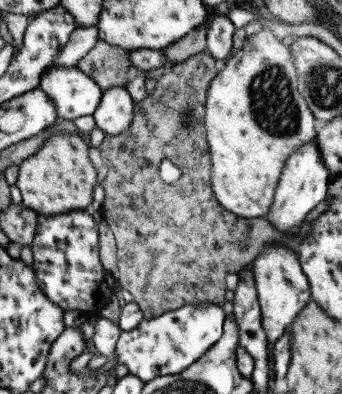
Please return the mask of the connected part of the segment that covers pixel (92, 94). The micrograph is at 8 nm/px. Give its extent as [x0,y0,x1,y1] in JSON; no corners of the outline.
[39,66,104,119]

